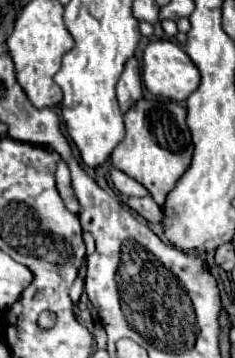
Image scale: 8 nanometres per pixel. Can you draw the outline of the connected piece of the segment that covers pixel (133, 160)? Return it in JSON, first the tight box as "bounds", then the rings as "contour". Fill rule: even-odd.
{"bounds":[110,99,192,205],"contour":[[[140,99],[124,113],[126,137],[110,155],[110,163],[128,177],[142,183],[158,205],[164,205],[176,179],[188,169],[192,159],[192,139],[186,127],[186,107],[170,99]]]}

